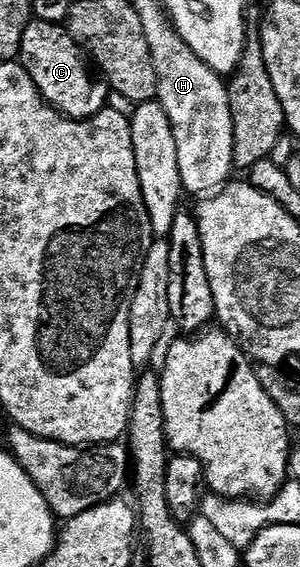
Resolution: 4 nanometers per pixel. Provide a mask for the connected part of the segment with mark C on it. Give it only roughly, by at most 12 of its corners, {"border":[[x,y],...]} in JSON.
{"border":[[32,19],[17,60],[71,120],[99,111],[88,57],[64,25]]}

